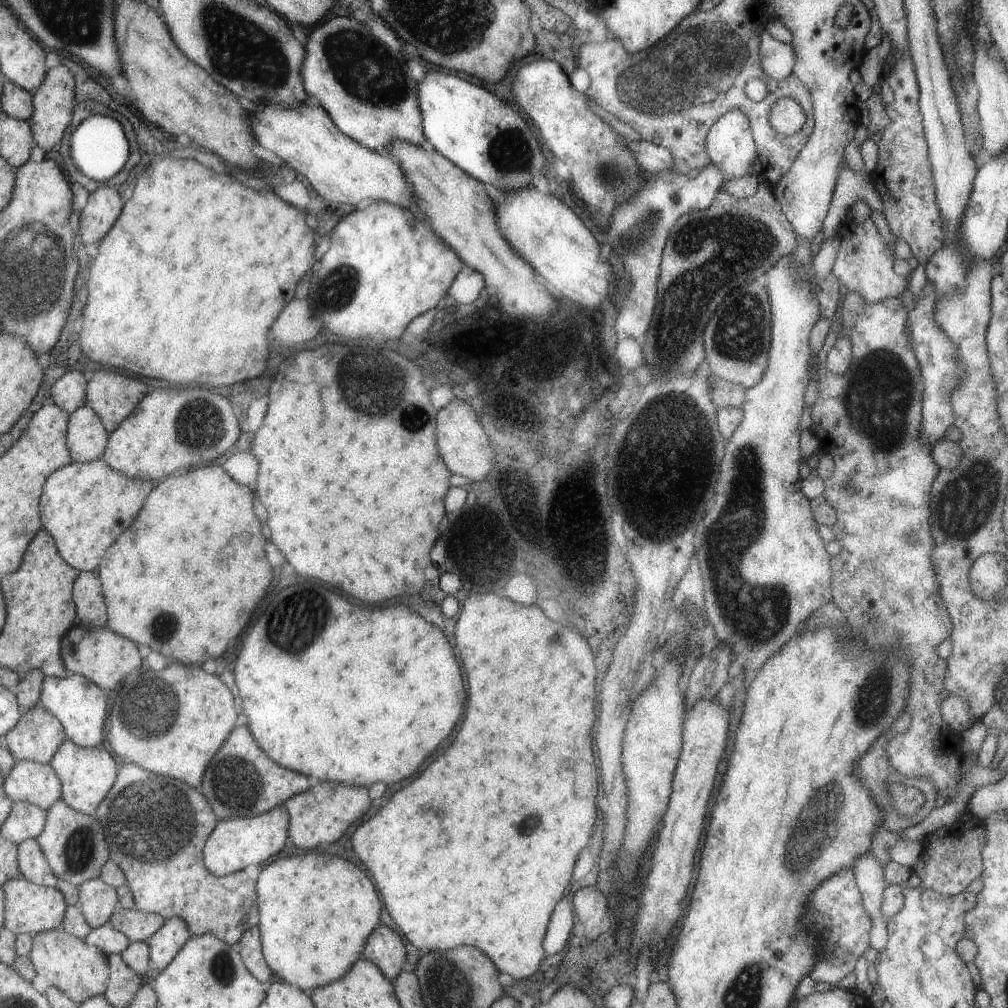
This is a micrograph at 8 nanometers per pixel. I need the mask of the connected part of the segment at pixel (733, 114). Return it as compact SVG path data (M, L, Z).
M739 109L728 110L709 127L704 138L704 145L710 163L718 167L725 178L736 179L751 174L751 167L756 156L756 146L750 122Z

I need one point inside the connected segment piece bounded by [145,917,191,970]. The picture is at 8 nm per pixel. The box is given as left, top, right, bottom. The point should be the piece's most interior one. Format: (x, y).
(163, 945)

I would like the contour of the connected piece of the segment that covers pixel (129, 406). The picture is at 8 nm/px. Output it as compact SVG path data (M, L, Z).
M101 369L86 381L86 406L93 409L110 433L152 390L137 378Z

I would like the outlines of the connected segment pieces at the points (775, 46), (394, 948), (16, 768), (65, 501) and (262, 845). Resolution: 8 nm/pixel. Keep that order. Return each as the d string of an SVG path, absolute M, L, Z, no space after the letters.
M765 29L759 32L758 37L760 38L758 53L762 69L775 80L783 80L792 72L795 64L793 47L772 38Z
M381 923L369 934L361 958L375 964L381 974L393 983L405 962L405 947L399 934Z
M25 759L11 767L2 789L12 803L27 801L41 810L47 810L62 796L59 777L49 764Z
M101 458L88 463L71 461L52 472L40 496L42 528L52 537L59 556L77 571L93 571L107 546L127 531L155 482L129 478L115 472Z
M285 805L274 806L260 815L216 821L203 845L203 864L216 877L243 871L248 864L261 864L283 850L288 836L288 812Z

